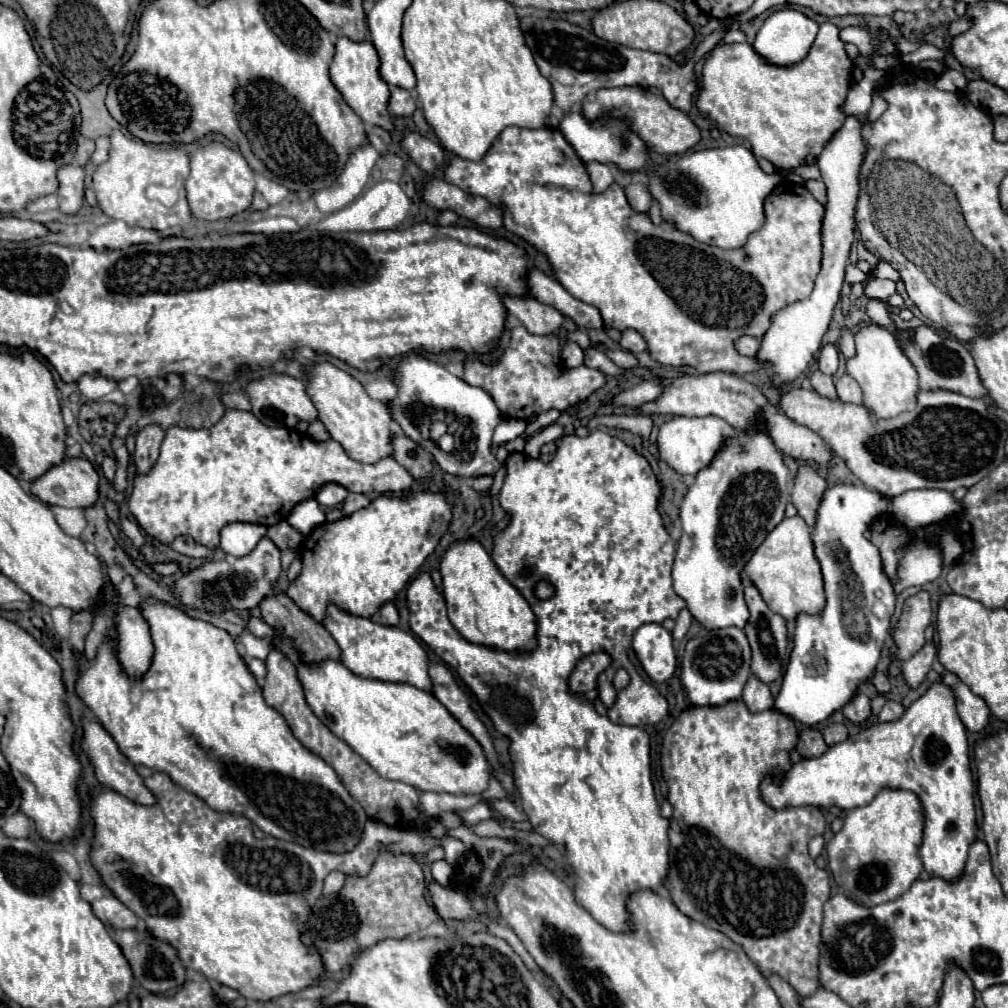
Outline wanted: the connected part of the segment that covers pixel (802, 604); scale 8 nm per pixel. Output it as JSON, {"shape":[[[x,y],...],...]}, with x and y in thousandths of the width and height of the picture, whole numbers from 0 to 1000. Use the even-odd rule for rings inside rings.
{"shape":[[[794,511],[786,515],[778,515],[758,535],[756,543],[752,543],[752,547],[748,549],[748,555],[744,555],[744,559],[740,561],[738,570],[742,570],[748,576],[760,600],[782,616],[790,614],[794,608],[812,610],[819,600],[815,564],[808,551],[806,525],[798,519]]]}

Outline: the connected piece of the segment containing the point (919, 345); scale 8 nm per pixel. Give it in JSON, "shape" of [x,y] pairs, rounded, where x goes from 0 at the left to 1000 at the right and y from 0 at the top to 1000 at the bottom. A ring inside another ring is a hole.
{"shape":[[[915,322],[909,326],[907,336],[903,340],[891,338],[891,342],[897,346],[901,356],[909,364],[909,368],[913,372],[913,386],[915,388],[937,386],[937,388],[946,388],[946,390],[952,390],[952,392],[958,392],[964,396],[982,394],[982,390],[978,388],[978,384],[972,376],[966,354],[956,340],[952,340],[948,336],[935,336],[927,326]]]}

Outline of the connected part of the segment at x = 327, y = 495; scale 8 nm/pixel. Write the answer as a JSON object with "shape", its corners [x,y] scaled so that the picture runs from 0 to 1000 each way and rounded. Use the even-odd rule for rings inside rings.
{"shape":[[[325,479],[323,483],[319,483],[319,487],[315,487],[313,495],[317,501],[323,501],[323,503],[333,503],[337,501],[345,491],[345,485],[335,481],[335,479]]]}

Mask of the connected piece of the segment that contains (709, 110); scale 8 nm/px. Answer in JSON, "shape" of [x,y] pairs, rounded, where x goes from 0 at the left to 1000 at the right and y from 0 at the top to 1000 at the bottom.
{"shape":[[[825,23],[813,25],[802,57],[786,66],[768,66],[760,63],[742,43],[710,45],[696,68],[696,88],[690,104],[696,114],[710,120],[714,128],[740,138],[750,156],[762,158],[772,170],[784,170],[794,164],[808,164],[815,148],[833,130],[839,118],[835,106],[845,84],[845,70],[847,63],[839,53],[839,43],[833,39],[833,29]]]}

